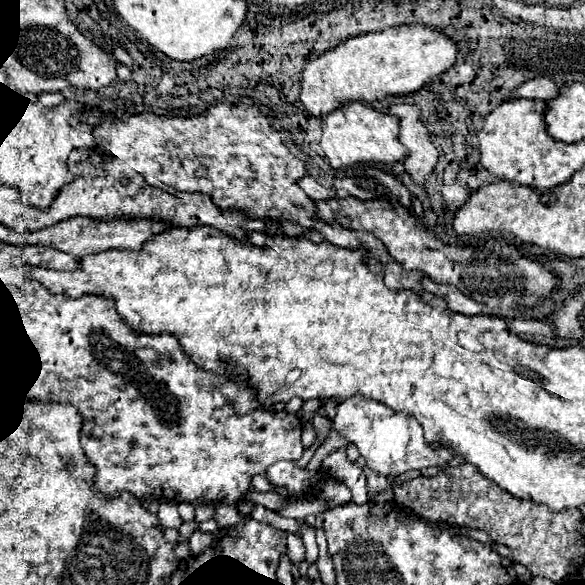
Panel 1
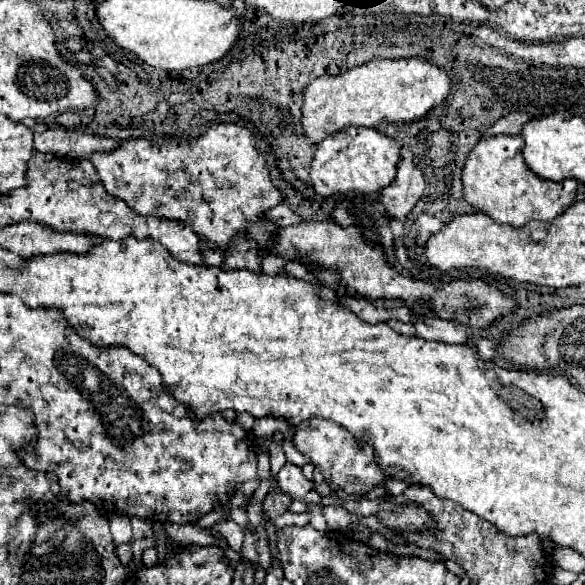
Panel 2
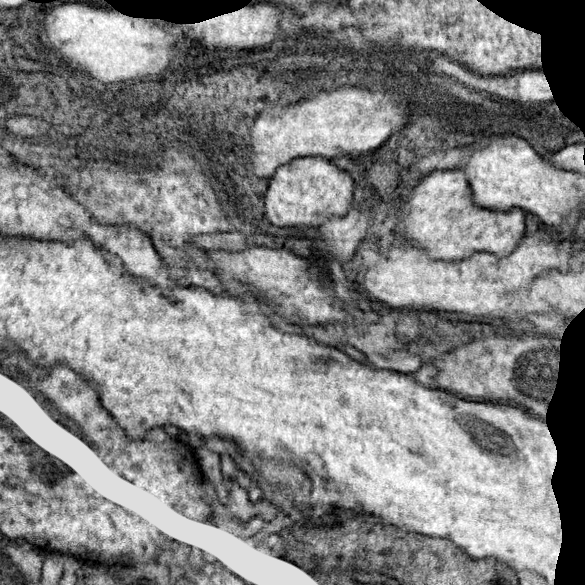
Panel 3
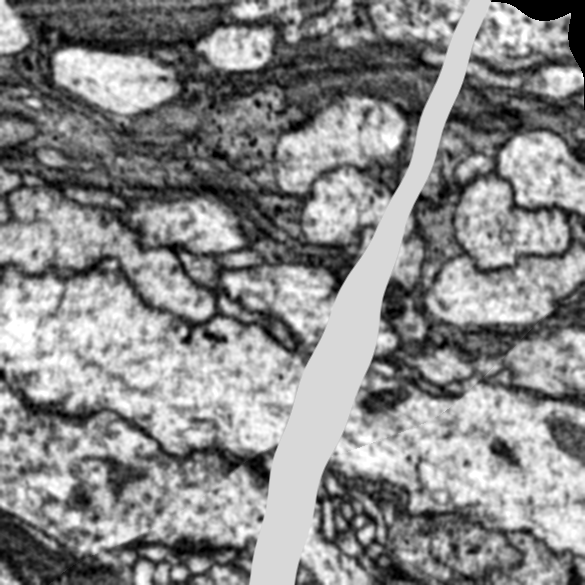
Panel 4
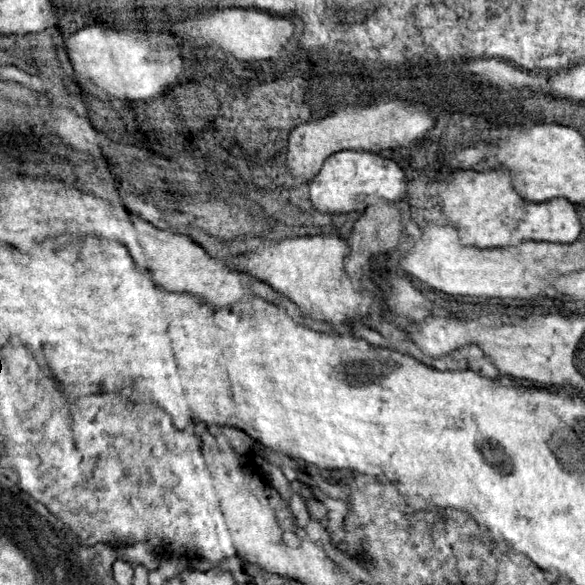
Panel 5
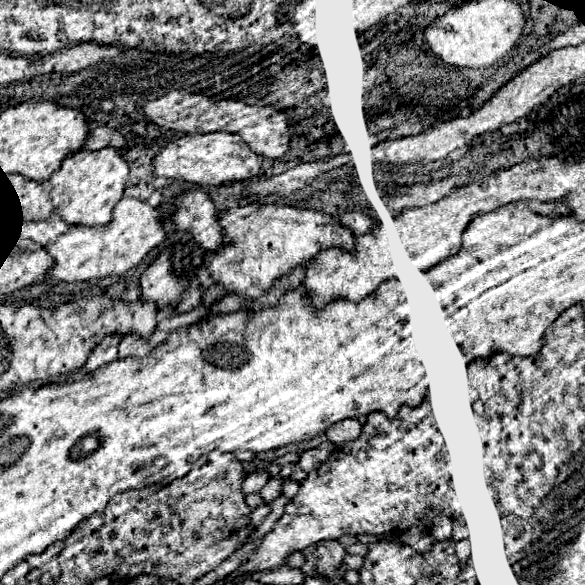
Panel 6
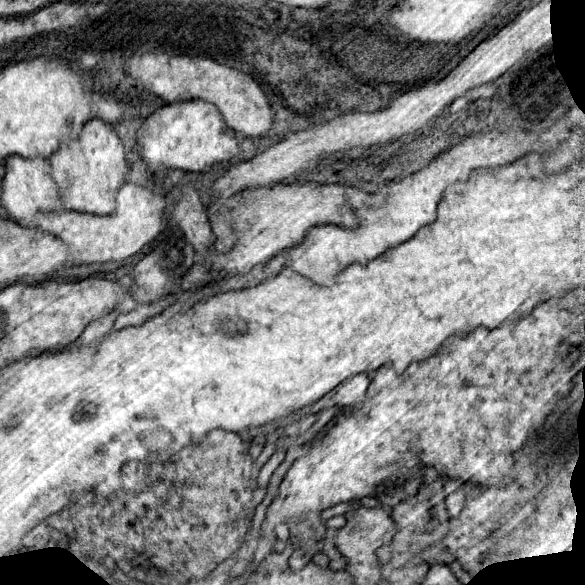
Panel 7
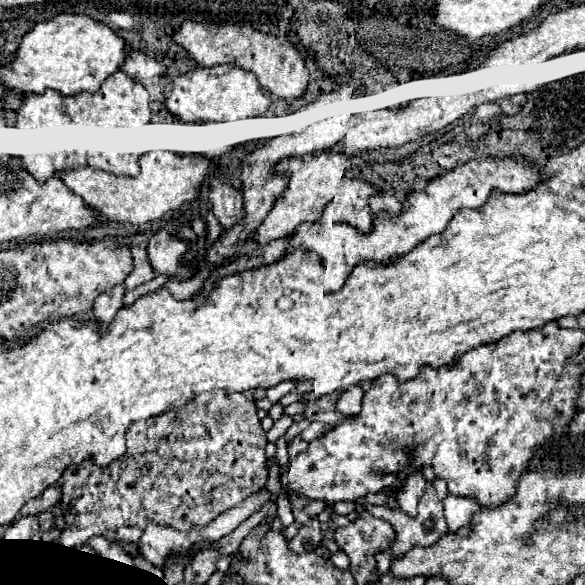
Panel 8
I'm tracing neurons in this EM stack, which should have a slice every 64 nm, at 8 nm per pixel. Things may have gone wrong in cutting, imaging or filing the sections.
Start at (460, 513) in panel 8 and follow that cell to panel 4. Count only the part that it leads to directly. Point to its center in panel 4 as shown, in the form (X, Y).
(144, 571)

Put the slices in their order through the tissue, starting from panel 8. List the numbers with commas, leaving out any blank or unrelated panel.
8, 7, 6, 5, 4, 3, 2, 1

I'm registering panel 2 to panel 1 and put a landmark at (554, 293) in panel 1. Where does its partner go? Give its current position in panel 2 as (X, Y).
(541, 322)

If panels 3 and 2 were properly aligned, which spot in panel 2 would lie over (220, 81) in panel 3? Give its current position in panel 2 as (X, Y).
(271, 59)

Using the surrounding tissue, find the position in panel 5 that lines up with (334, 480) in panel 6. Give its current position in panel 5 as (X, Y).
(255, 501)

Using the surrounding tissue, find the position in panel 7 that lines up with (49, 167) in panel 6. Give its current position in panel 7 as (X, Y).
(47, 146)

